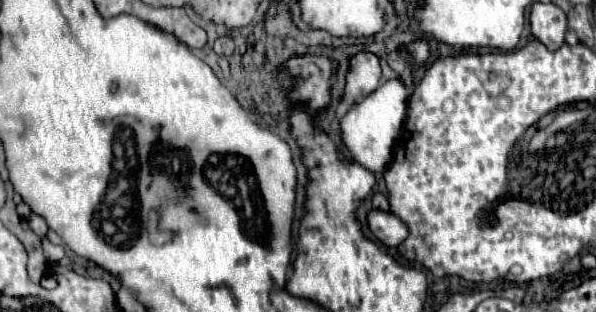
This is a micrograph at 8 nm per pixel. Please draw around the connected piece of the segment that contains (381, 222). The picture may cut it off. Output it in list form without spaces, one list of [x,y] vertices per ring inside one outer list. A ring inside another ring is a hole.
[[[371,210],[369,212],[369,228],[371,232],[387,246],[399,246],[407,238],[407,226],[391,212]]]

